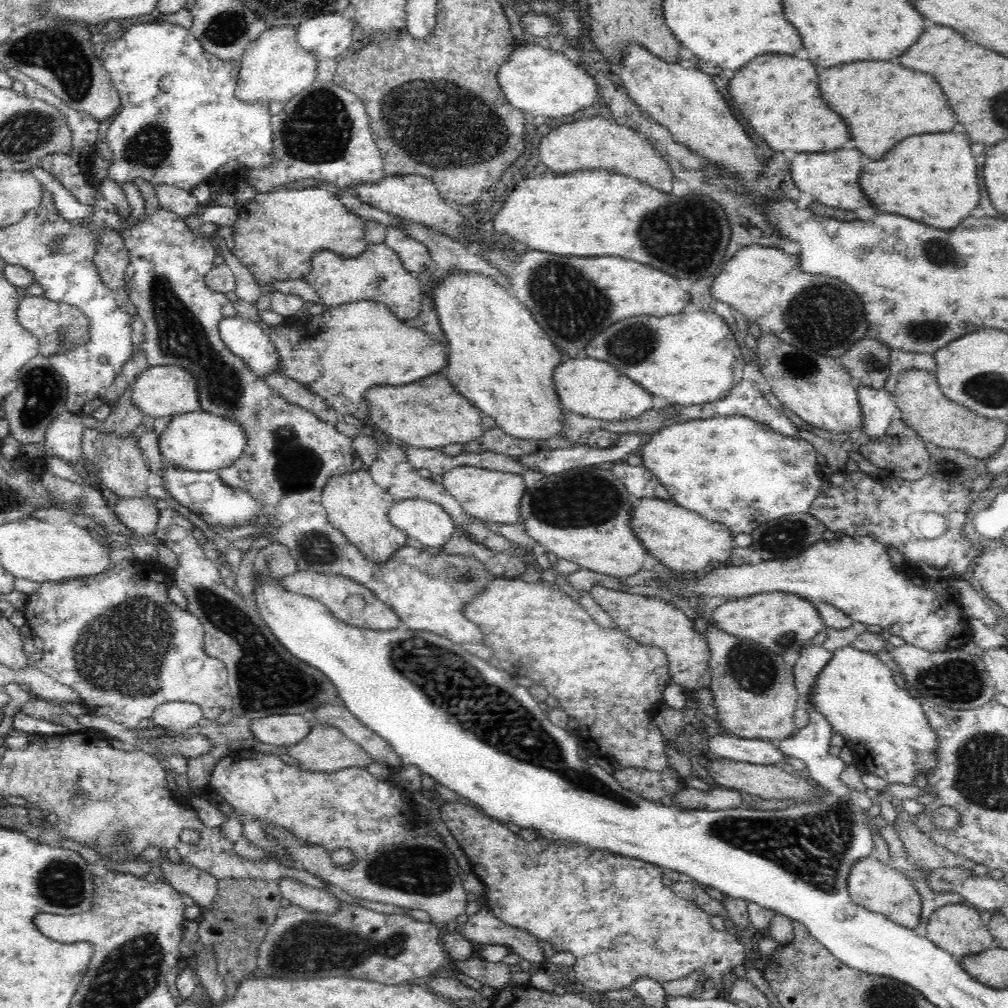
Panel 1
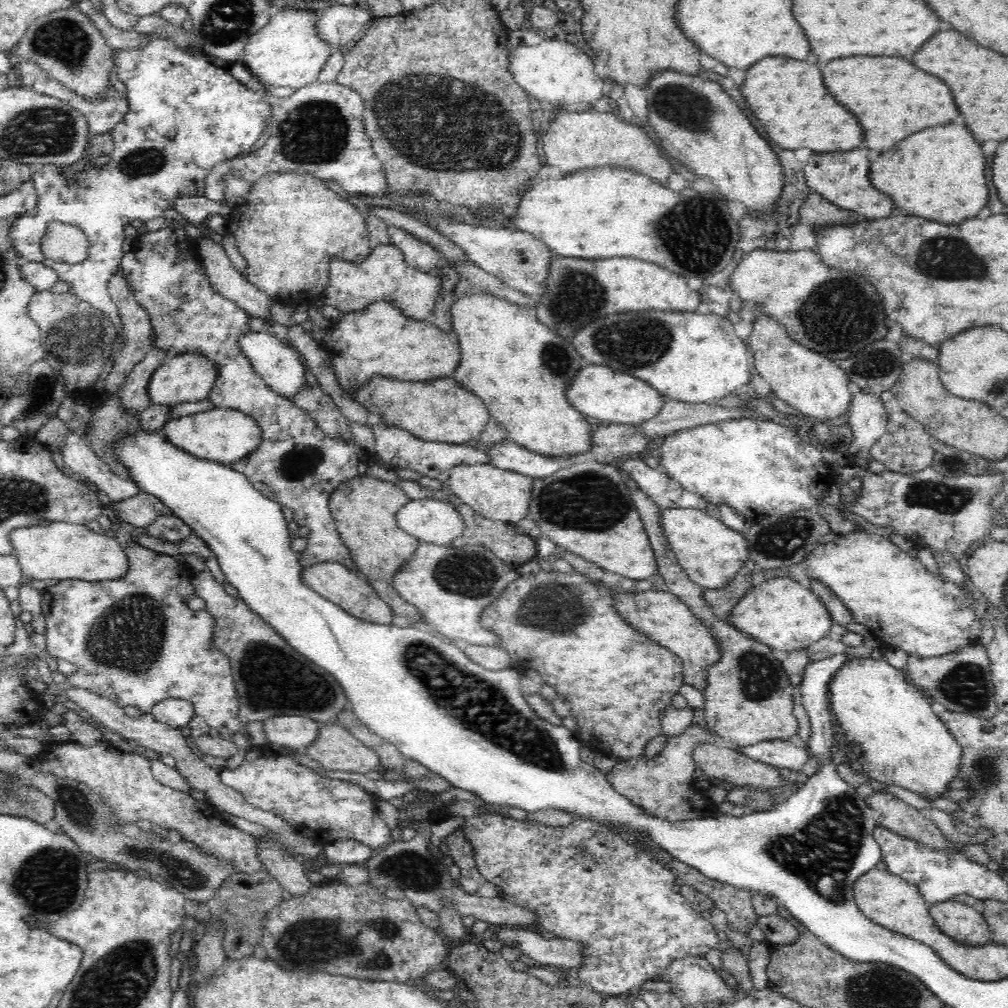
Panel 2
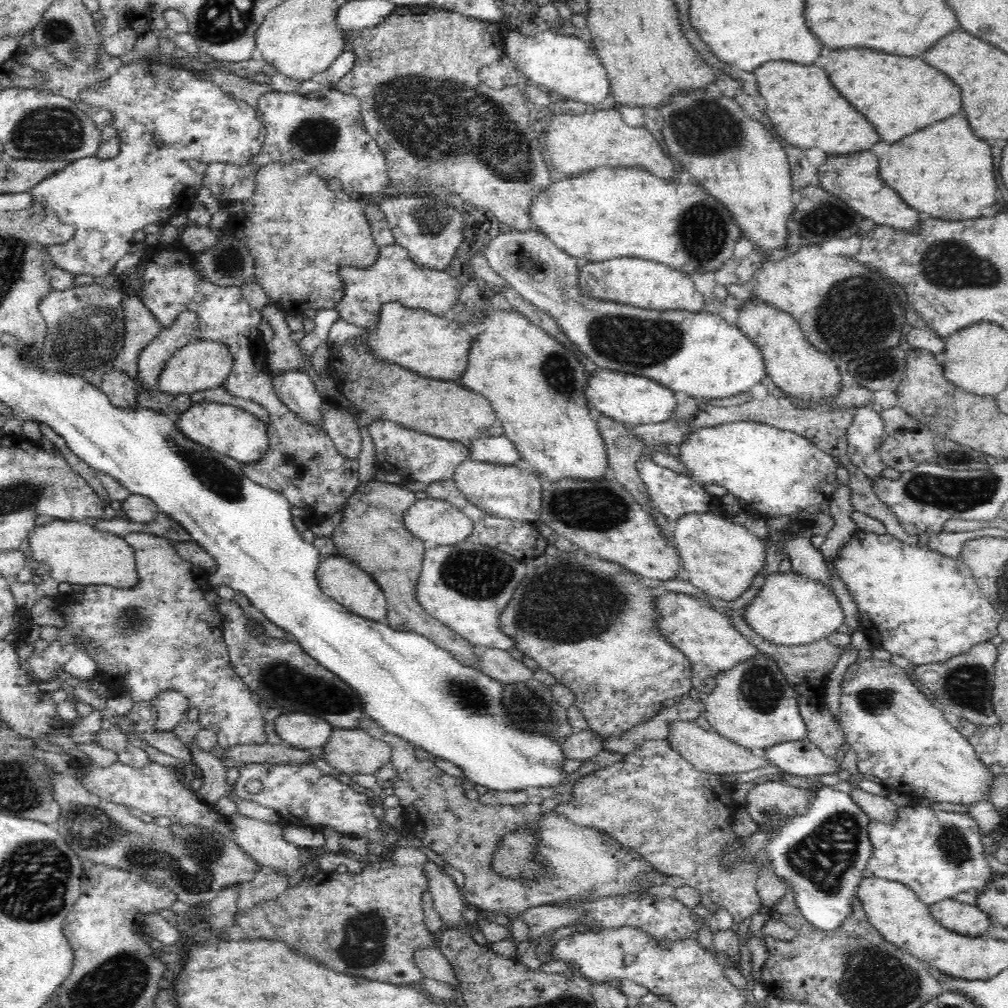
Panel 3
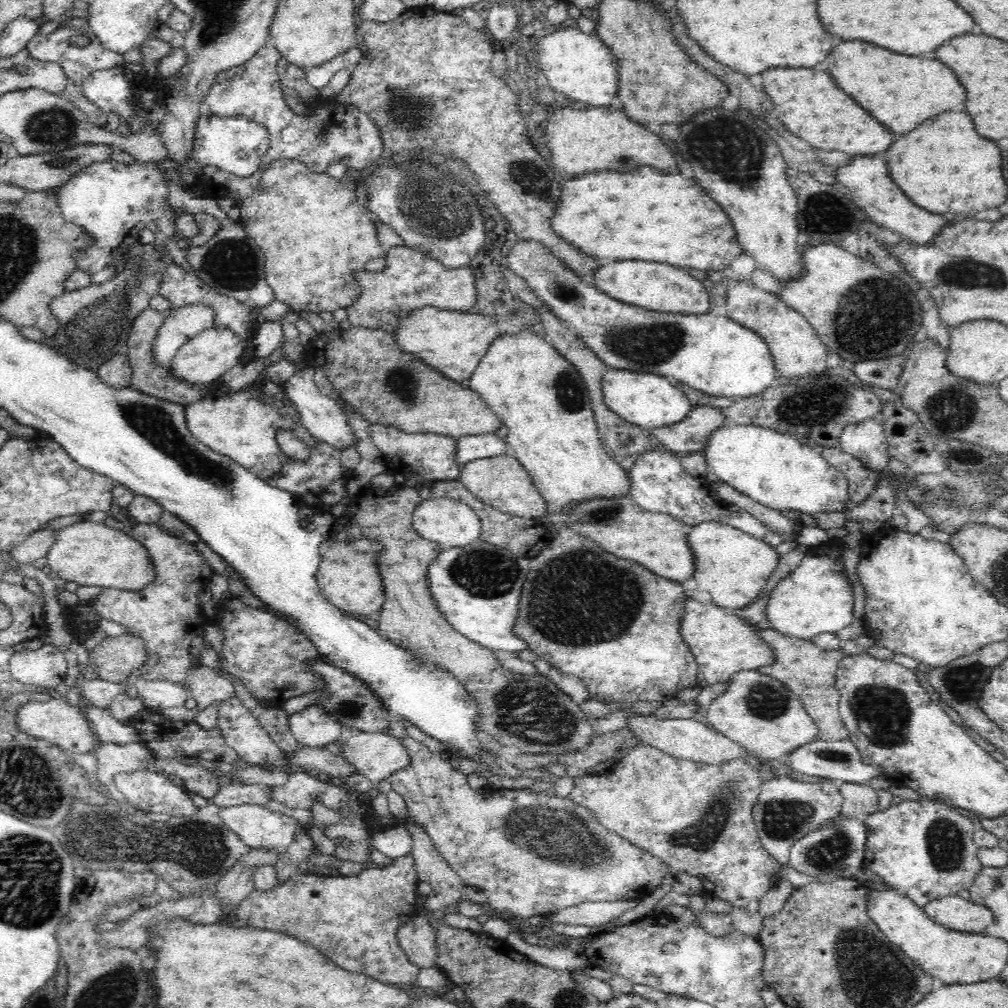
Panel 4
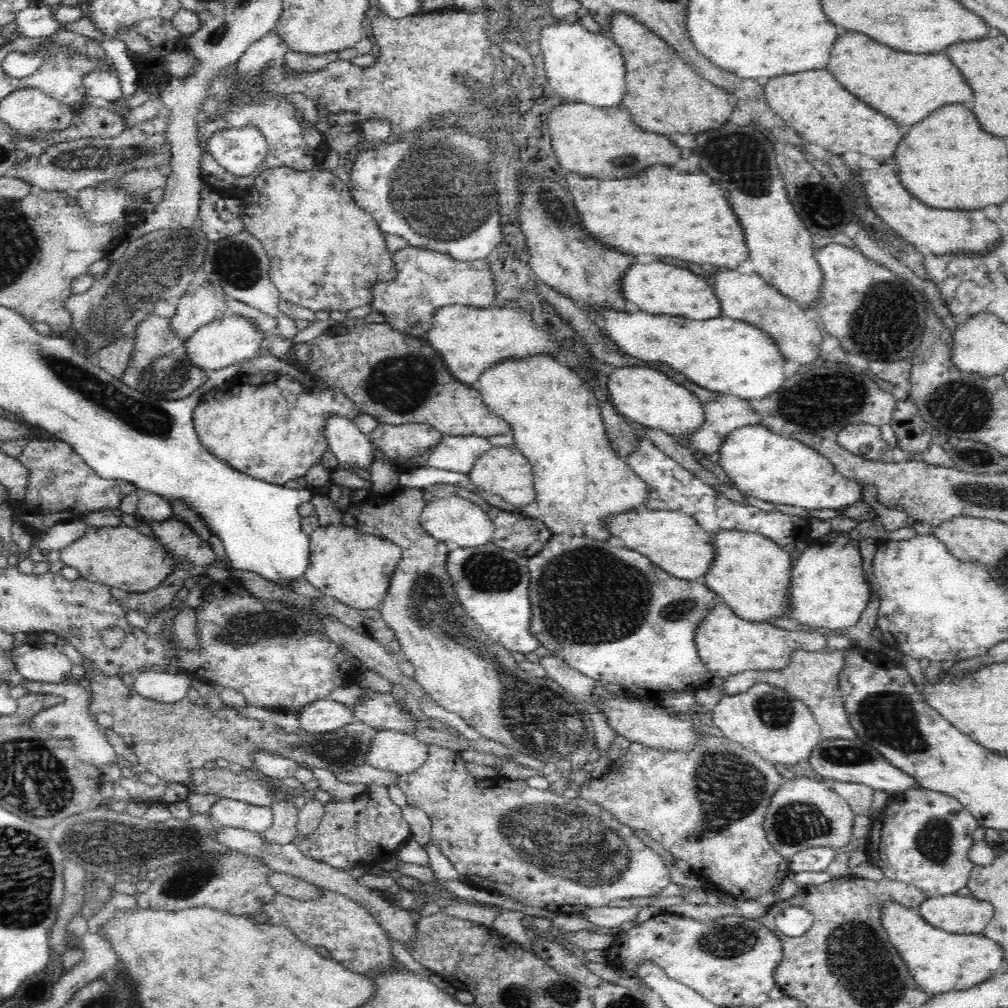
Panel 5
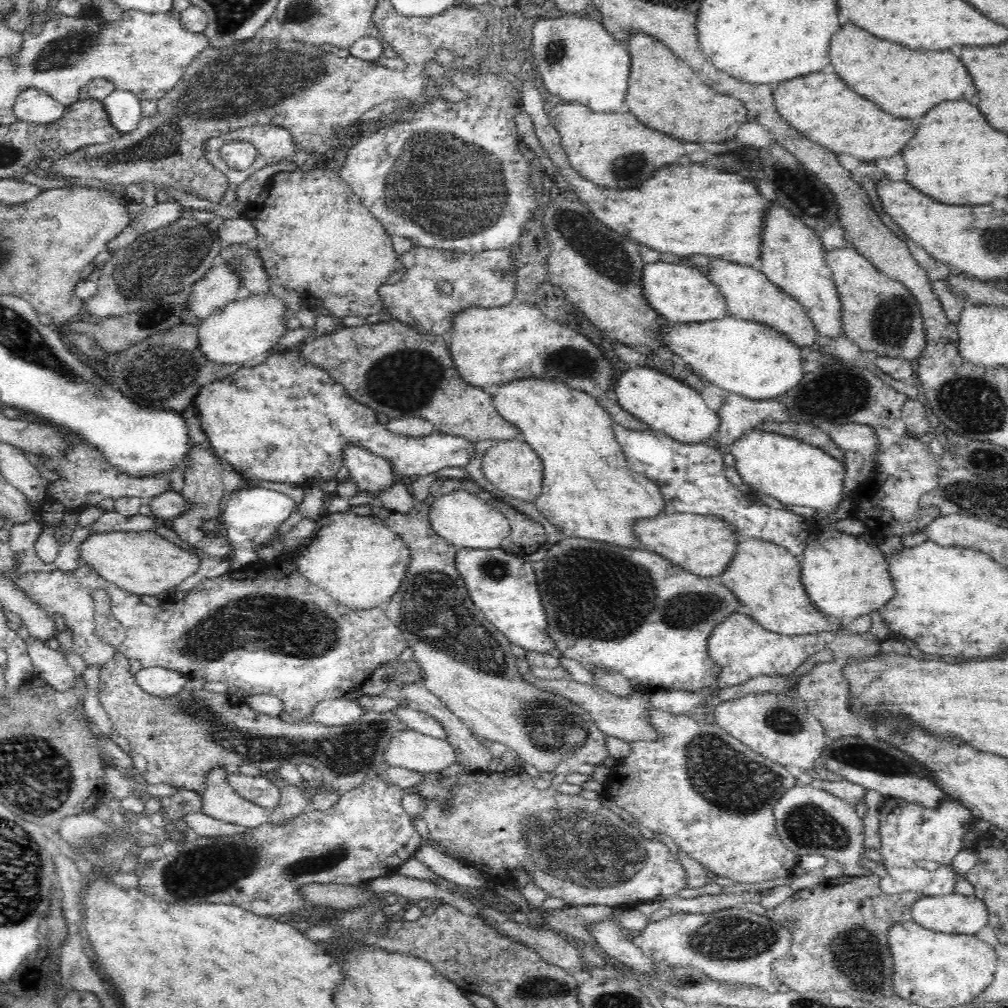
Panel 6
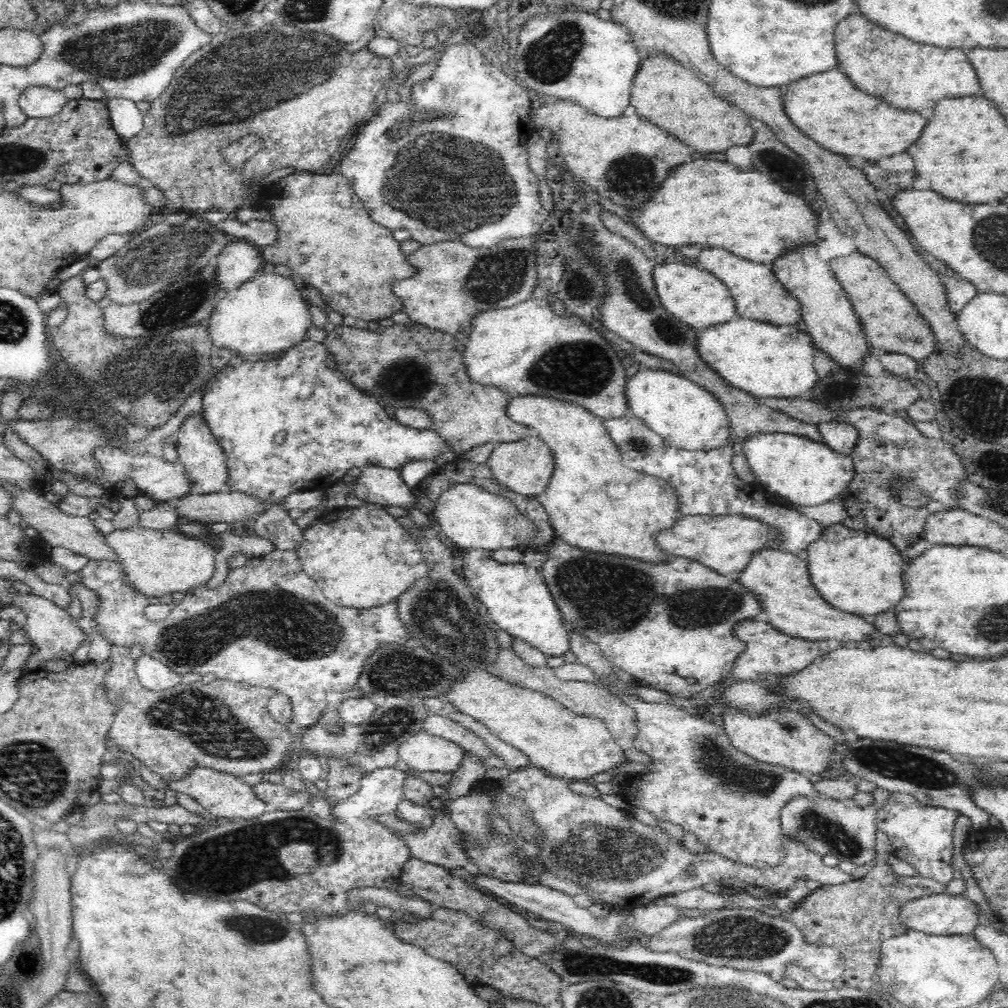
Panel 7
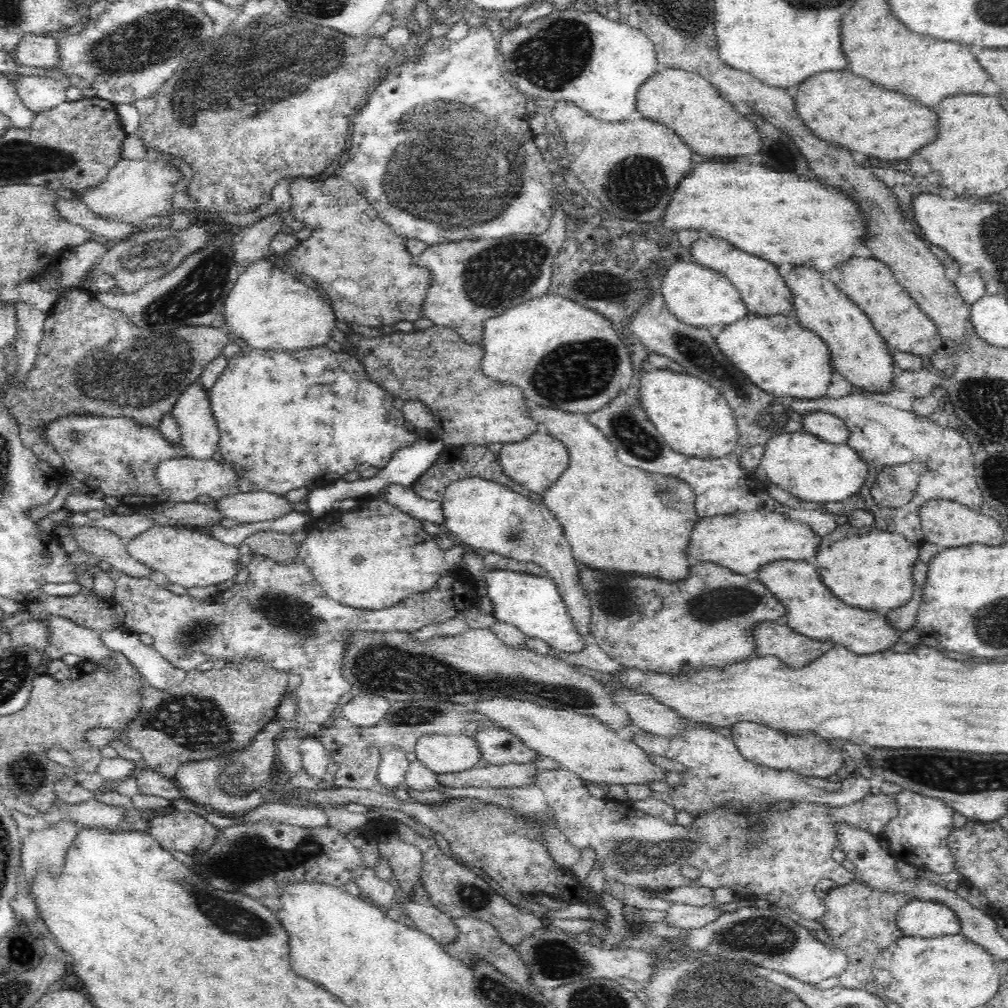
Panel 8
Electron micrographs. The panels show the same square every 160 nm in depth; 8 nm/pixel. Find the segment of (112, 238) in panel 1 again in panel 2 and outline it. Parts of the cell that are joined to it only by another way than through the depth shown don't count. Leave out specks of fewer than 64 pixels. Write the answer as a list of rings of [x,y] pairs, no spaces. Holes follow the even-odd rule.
[[[122,268],[118,270],[117,276],[114,276],[110,281],[109,293],[118,307],[123,341],[117,349],[111,372],[104,380],[106,383],[105,391],[108,395],[118,392],[120,386],[125,382],[125,378],[131,374],[135,364],[142,360],[146,352],[155,346],[154,327],[152,327],[149,312],[135,299],[126,278],[122,275]]]

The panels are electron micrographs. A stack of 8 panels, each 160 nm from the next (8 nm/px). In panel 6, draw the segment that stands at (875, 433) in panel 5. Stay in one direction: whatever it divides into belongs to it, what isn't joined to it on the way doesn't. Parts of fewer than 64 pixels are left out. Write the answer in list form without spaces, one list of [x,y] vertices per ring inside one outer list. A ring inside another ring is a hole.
[[[858,423],[828,424],[828,426],[823,424],[823,427],[827,430],[832,442],[837,444],[843,452],[846,465],[846,476],[843,484],[848,489],[861,487],[873,470],[873,460],[877,453],[877,439],[874,431],[870,426]]]

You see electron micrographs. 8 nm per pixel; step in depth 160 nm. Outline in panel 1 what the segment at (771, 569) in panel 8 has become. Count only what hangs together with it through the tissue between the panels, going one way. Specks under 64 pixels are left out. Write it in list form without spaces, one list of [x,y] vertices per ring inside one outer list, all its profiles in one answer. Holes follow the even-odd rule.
[[[660,498],[640,500],[633,516],[633,529],[650,555],[668,569],[681,573],[701,574],[712,567],[724,566],[737,547],[732,531],[723,524],[704,519],[672,500]]]

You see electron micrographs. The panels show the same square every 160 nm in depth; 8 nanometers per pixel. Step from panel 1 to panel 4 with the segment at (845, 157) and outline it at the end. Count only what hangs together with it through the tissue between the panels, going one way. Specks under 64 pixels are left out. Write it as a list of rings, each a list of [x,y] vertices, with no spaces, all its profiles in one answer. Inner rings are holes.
[[[856,156],[852,162],[838,168],[839,186],[848,188],[850,196],[854,198],[853,204],[862,206],[862,212],[866,212],[874,222],[888,228],[902,239],[914,242],[918,245],[928,245],[934,242],[938,234],[954,222],[960,221],[958,216],[946,218],[940,214],[932,214],[920,206],[916,206],[890,178],[890,170],[882,160],[870,158],[870,156]]]

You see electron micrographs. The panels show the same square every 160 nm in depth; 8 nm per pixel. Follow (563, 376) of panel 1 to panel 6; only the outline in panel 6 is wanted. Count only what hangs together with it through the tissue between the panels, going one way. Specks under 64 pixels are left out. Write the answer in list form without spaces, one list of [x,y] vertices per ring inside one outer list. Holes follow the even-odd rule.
[[[638,368],[617,376],[614,396],[625,411],[634,415],[655,432],[663,432],[682,444],[698,444],[710,440],[721,427],[721,416],[710,409],[699,392],[690,385],[656,370]]]

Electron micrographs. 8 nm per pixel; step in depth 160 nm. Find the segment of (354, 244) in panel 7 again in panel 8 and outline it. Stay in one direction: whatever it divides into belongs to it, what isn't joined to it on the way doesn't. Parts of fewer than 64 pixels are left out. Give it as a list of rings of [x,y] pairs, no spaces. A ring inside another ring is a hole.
[[[338,173],[323,181],[294,178],[289,180],[289,188],[292,196],[291,215],[296,220],[304,220],[308,226],[314,226],[314,230],[310,240],[302,242],[306,246],[298,246],[280,255],[280,258],[289,271],[324,278],[316,280],[316,284],[330,294],[340,322],[382,328],[425,317],[422,306],[430,286],[434,284],[431,272],[418,265],[412,266],[414,256],[408,254],[405,240],[400,240],[394,230],[378,218],[363,192]],[[334,278],[354,280],[360,286],[360,292],[356,296],[340,296],[340,292],[332,288]]]

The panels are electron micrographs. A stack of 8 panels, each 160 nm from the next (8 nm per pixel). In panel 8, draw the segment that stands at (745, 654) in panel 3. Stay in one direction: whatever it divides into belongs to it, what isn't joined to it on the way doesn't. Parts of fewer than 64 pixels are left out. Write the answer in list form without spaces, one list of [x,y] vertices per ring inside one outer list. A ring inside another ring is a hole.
[[[780,621],[758,623],[755,636],[757,648],[753,656],[777,656],[792,668],[802,668],[834,647],[830,641],[803,636]]]

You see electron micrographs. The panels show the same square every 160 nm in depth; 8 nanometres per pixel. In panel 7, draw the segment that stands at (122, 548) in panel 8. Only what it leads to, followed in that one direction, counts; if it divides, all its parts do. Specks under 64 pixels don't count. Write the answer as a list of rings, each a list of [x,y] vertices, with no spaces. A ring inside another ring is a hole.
[[[32,491],[17,492],[16,497],[12,510],[16,510],[20,514],[22,525],[38,530],[40,538],[51,547],[63,546],[72,550],[74,554],[86,556],[91,560],[106,560],[116,563],[120,560],[118,553],[106,541],[106,535],[102,534],[94,526],[94,521],[88,517],[66,515],[58,509],[59,505],[47,501],[43,495],[38,495]]]

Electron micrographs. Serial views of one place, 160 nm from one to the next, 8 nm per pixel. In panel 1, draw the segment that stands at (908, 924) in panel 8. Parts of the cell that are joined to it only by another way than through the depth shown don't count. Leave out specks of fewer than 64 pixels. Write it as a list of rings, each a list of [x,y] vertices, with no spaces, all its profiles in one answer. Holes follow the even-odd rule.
[[[948,903],[937,908],[926,923],[924,936],[928,937],[938,948],[942,948],[955,956],[973,955],[996,945],[987,926],[986,915],[975,907],[968,907],[961,903]]]

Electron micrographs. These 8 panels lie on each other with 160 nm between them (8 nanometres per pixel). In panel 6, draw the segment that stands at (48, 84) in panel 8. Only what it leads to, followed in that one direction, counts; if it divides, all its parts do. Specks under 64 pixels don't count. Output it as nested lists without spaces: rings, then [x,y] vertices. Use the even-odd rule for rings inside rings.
[[[28,88],[24,89],[15,101],[14,113],[20,122],[52,124],[62,118],[66,107],[46,91]]]

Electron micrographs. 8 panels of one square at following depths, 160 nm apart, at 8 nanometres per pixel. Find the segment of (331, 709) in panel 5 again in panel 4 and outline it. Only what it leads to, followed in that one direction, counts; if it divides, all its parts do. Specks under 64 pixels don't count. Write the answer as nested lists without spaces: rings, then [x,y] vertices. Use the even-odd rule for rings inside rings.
[[[311,705],[289,717],[290,731],[294,733],[298,744],[304,746],[324,747],[335,742],[342,732],[342,721],[325,706]]]

